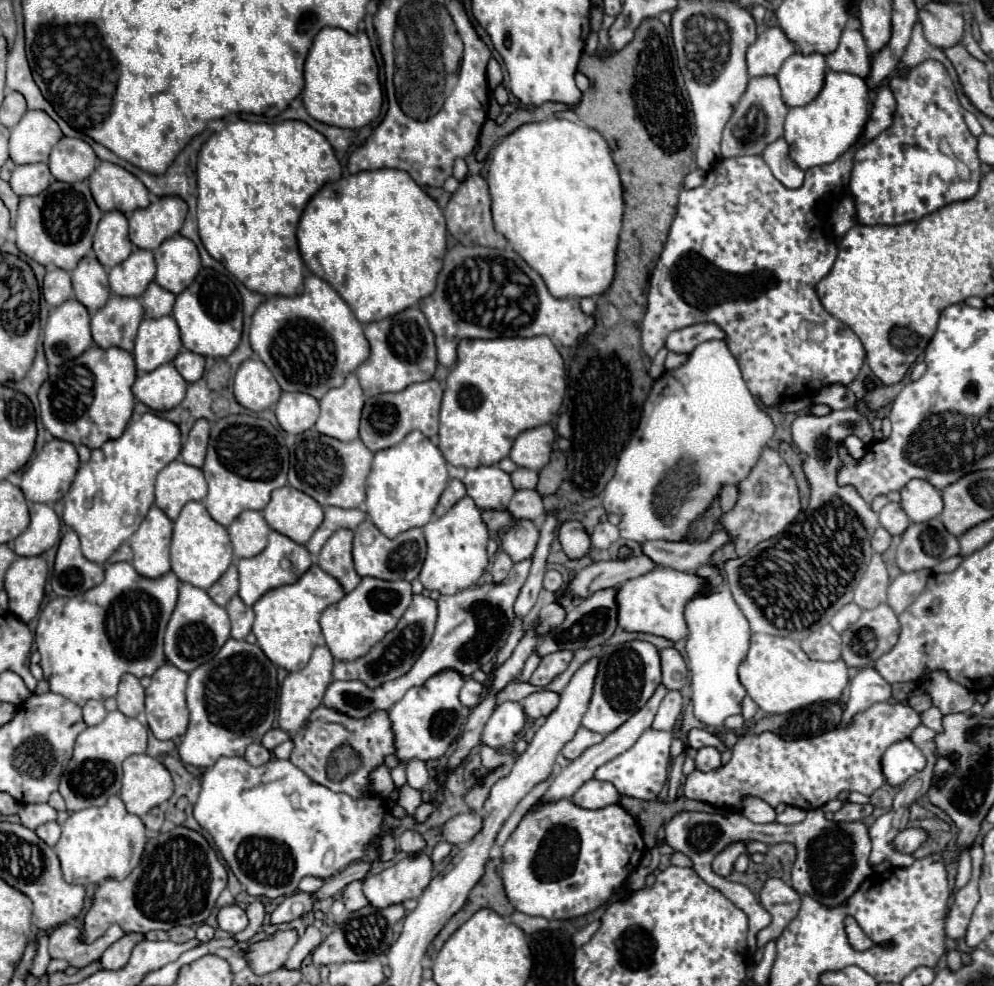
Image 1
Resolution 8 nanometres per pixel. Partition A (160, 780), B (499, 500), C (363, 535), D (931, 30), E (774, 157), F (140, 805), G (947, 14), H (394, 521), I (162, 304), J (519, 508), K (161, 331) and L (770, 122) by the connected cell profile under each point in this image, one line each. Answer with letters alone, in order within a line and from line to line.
A F
B
C
D G
E
H
I
J
K
L

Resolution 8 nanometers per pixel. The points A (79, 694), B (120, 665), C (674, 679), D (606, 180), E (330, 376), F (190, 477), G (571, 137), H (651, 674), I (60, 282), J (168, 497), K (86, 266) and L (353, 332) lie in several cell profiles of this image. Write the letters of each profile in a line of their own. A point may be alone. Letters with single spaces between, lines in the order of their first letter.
A B
C
D G
E L
F J
H
I
K

